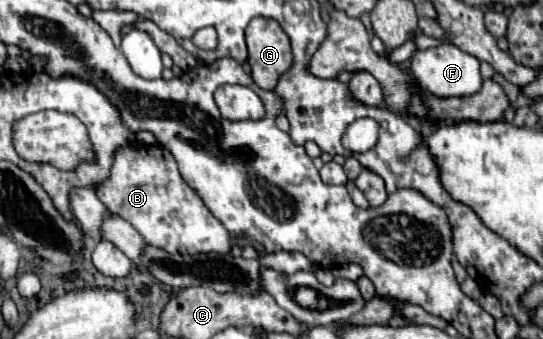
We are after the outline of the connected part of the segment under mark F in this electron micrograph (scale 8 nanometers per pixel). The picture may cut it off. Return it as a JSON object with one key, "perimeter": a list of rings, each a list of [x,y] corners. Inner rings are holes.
{"perimeter":[[[443,41],[437,47],[431,47],[425,51],[415,51],[411,57],[411,73],[423,91],[441,99],[473,95],[483,85],[481,73],[479,73],[479,59],[469,53],[463,53],[449,41]]]}

